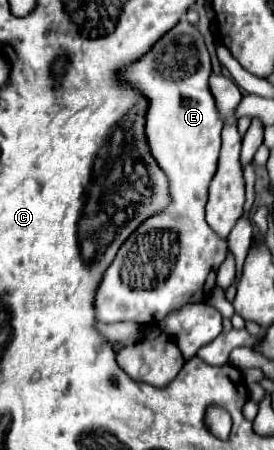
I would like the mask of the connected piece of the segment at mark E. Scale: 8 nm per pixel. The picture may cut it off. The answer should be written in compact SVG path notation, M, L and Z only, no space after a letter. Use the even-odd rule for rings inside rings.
M181 20L173 30L169 30L153 48L149 54L145 54L139 62L125 68L121 72L123 82L127 86L143 92L143 96L149 100L147 110L147 122L145 132L149 140L149 148L161 170L167 174L171 182L171 206L149 220L145 220L121 246L117 252L117 258L107 268L107 274L97 290L95 296L95 310L97 320L105 324L113 322L143 322L143 324L155 324L163 320L171 310L177 310L179 306L187 303L202 303L207 299L207 294L215 288L215 278L219 272L219 266L227 258L227 244L223 238L219 238L209 224L205 222L205 204L207 204L207 190L209 182L215 176L217 160L219 160L219 148L221 148L221 130L223 122L219 118L219 112L215 108L215 100L209 92L209 74L211 74L211 62L209 52L205 48L205 42L199 34L199 30L189 24L187 20ZM175 236L179 242L179 254L175 260Z

